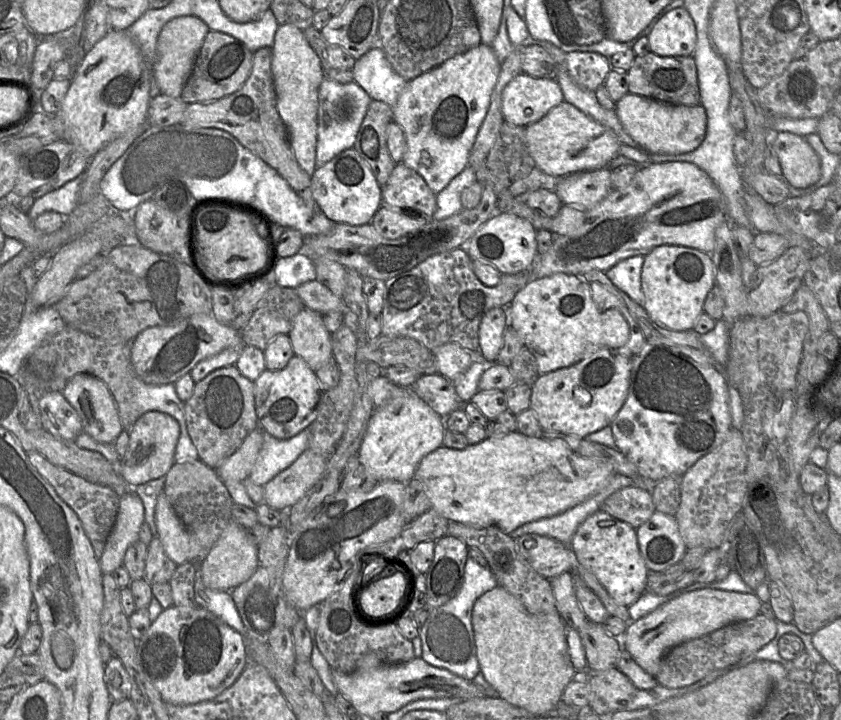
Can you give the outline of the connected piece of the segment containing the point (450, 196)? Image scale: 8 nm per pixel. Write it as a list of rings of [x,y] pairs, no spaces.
[[[467,167],[452,179],[446,188],[437,194],[437,210],[432,219],[442,220],[462,211],[464,208],[460,200],[461,192],[475,182],[477,176],[471,167]]]

